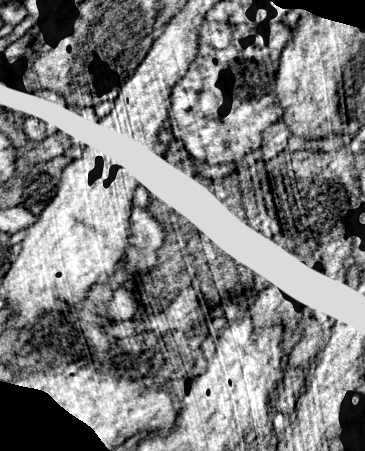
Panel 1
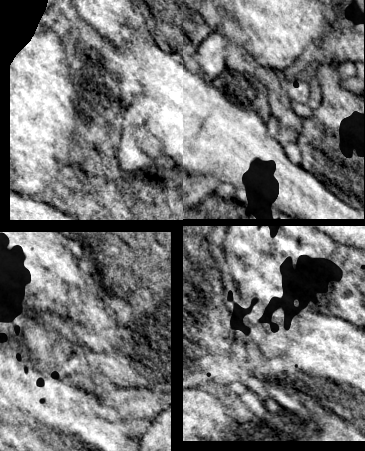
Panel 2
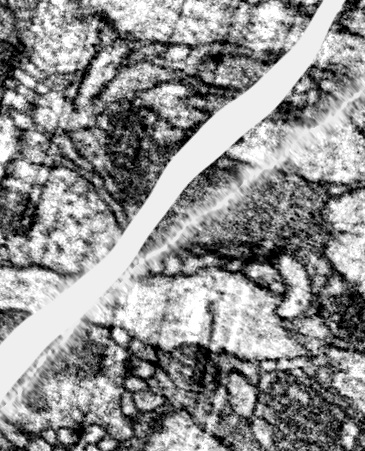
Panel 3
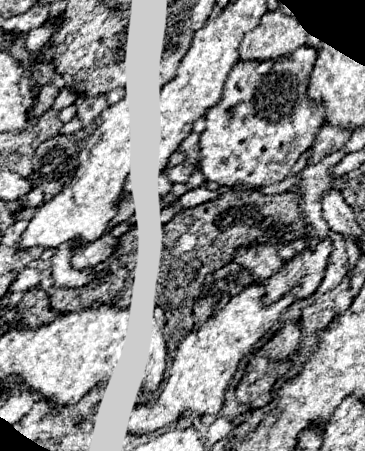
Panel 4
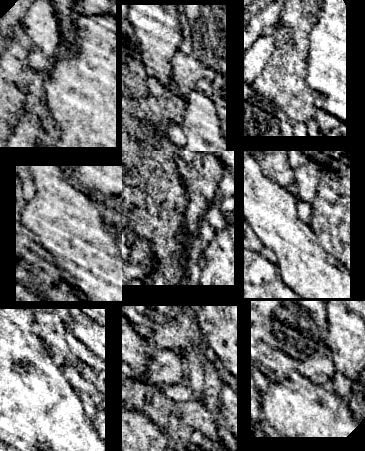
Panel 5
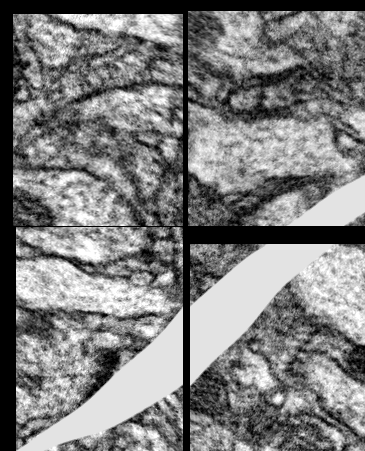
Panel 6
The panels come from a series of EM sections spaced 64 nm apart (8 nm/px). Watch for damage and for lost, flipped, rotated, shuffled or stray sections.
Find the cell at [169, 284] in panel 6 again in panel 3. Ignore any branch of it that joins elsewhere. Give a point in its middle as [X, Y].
[172, 266]

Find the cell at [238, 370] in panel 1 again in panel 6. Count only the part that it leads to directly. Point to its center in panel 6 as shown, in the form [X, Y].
[240, 159]

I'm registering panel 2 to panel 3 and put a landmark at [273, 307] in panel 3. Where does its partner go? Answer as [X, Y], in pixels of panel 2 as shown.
[160, 113]

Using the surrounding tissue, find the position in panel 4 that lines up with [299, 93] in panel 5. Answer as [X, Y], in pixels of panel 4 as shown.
[25, 130]

